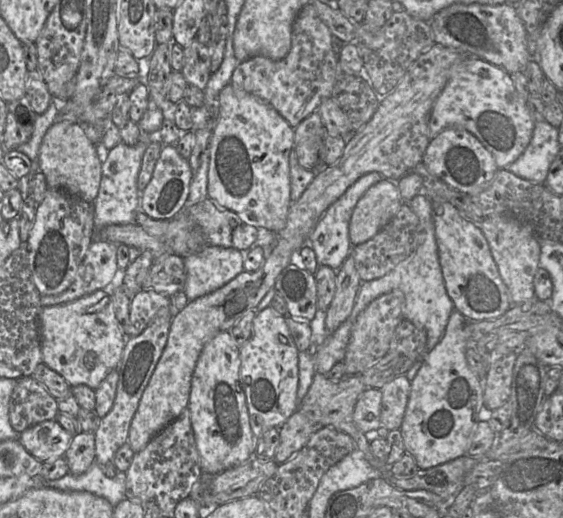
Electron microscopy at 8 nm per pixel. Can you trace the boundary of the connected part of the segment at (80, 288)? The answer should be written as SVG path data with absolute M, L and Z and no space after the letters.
M95 238L78 268L74 282L58 295L43 295L43 307L72 302L97 290L110 292L112 280L122 272L117 264L118 244Z

